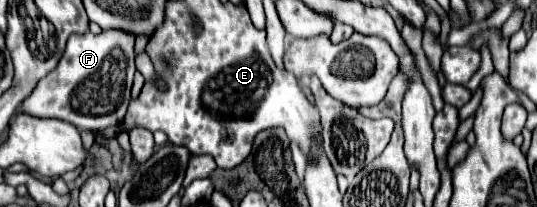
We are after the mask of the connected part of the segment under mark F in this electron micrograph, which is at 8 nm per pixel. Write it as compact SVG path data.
M88 31L84 35L72 35L58 67L40 79L36 91L24 99L16 113L24 111L36 117L56 117L90 131L118 127L128 111L136 73L134 41L136 35L128 35L128 31L102 31L100 35Z

